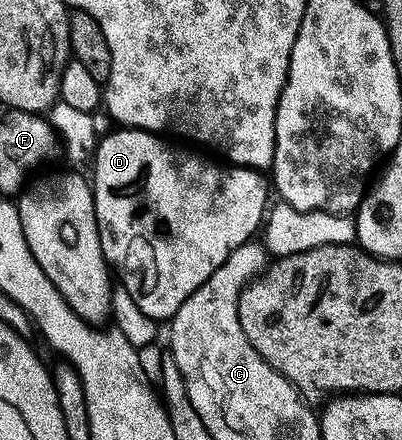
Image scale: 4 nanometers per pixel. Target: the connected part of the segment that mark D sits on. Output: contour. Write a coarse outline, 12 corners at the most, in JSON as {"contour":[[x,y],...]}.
{"contour":[[141,128],[95,146],[101,250],[170,321],[269,180]]}

